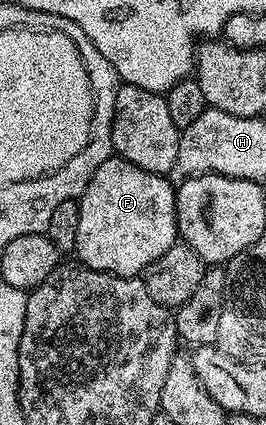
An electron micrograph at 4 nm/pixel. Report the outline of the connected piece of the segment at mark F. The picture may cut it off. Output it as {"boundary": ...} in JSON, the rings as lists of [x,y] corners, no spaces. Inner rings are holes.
{"boundary":[[[113,155],[97,167],[93,179],[89,179],[89,187],[85,187],[82,197],[78,198],[81,220],[77,223],[77,243],[74,256],[90,269],[102,273],[112,273],[118,277],[138,277],[169,247],[177,243],[179,228],[177,227],[177,211],[175,210],[174,184],[167,182],[162,173],[141,171],[124,157]]]}

